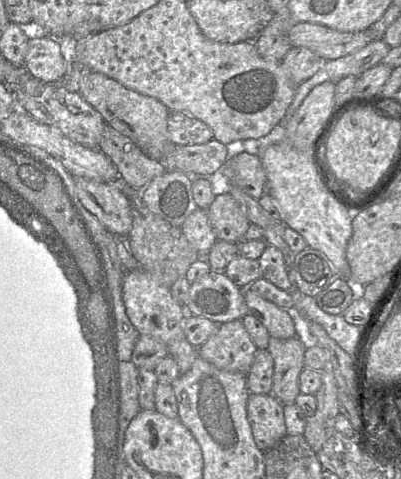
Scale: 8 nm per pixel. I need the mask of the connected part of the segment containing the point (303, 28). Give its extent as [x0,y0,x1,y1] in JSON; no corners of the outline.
[288,22,373,60]

